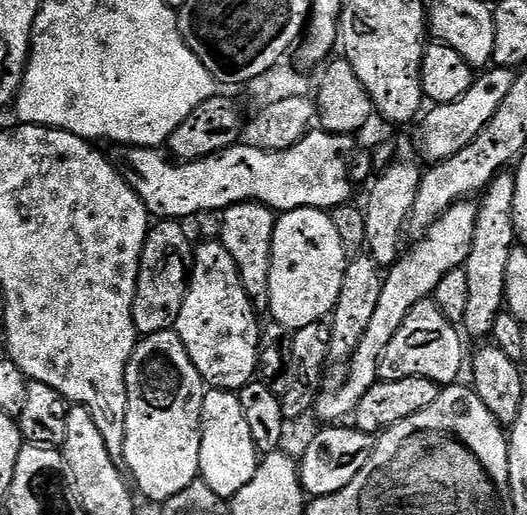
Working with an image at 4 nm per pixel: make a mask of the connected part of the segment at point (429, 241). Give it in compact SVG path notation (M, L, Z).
M463 202L453 204L447 212L441 212L436 218L436 222L432 222L432 226L427 232L421 233L417 237L418 240L414 245L409 245L408 250L403 251L398 258L397 264L391 264L385 273L382 281L382 289L380 290L380 302L376 305L372 319L368 322L368 331L365 332L364 338L360 338L360 346L356 346L356 350L350 355L348 367L345 369L346 377L342 380L342 385L333 392L330 386L323 387L322 393L318 396L318 401L314 403L313 415L319 416L320 419L326 420L322 422L342 422L345 418L353 417L356 406L360 402L360 398L364 398L364 394L368 394L368 390L372 390L372 386L378 379L378 363L380 358L384 358L384 349L388 347L388 342L392 342L396 330L400 330L400 326L404 326L404 318L408 318L408 314L412 311L412 306L416 306L416 302L421 300L429 300L434 295L436 285L450 273L452 270L463 267L465 265L468 254L472 254L472 234L476 234L476 218L478 217L478 204L474 202Z

